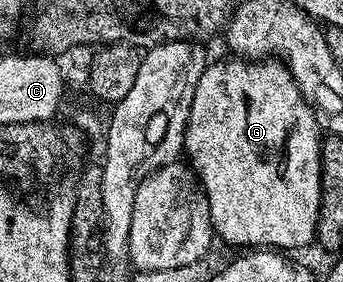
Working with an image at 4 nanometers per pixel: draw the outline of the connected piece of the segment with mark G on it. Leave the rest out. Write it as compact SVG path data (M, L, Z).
M233 59L237 61L217 61L206 64L203 75L195 87L195 95L189 108L189 122L185 128L184 156L198 181L209 204L209 214L213 232L229 245L247 245L243 247L272 247L277 251L301 249L304 245L313 245L317 235L317 220L321 214L321 142L323 129L318 114L299 91L297 81L289 66L280 59Z

